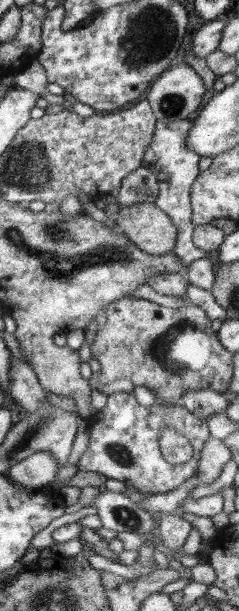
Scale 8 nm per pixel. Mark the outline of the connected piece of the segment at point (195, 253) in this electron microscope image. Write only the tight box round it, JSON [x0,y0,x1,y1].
[142,119,208,263]

